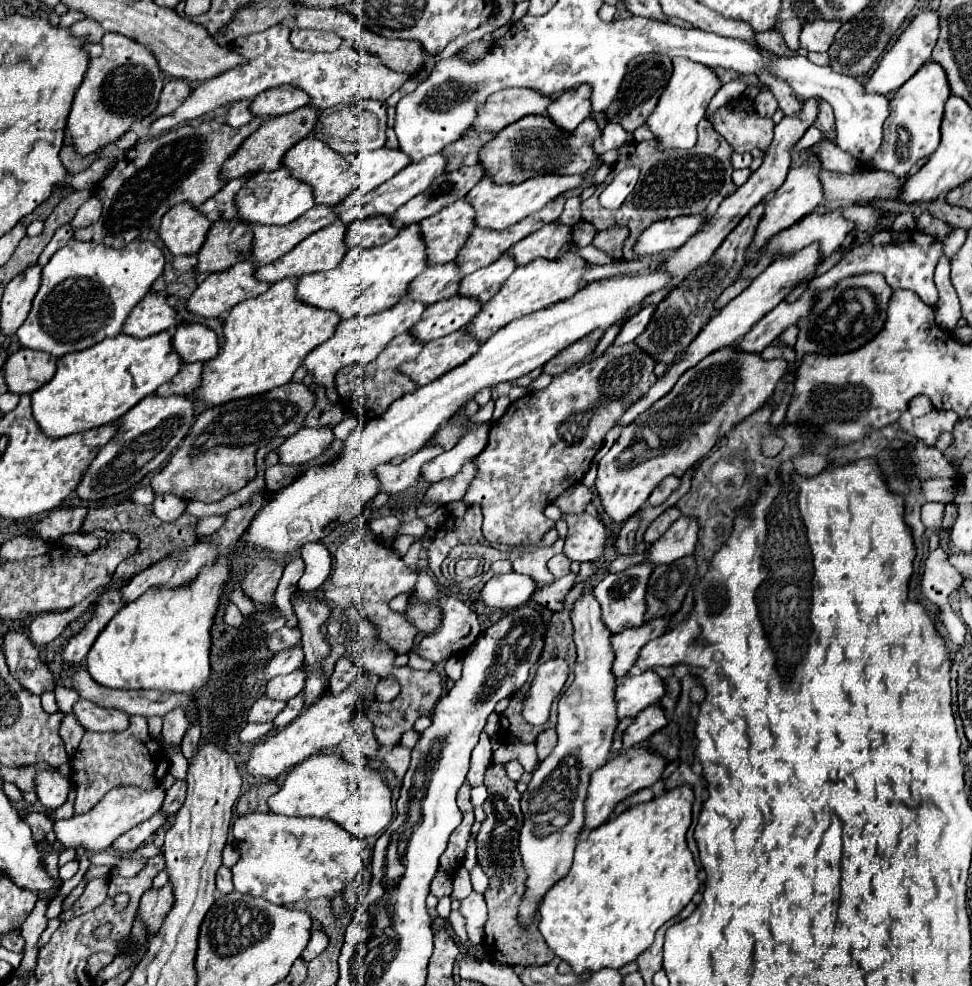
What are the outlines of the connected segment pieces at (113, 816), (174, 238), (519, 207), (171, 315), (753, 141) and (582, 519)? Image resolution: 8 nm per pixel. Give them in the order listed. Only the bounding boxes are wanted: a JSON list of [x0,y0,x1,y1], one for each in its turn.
[[54,785,166,851],[160,203,210,255],[470,175,584,229],[122,291,178,337],[710,97,772,153],[564,513,608,561]]

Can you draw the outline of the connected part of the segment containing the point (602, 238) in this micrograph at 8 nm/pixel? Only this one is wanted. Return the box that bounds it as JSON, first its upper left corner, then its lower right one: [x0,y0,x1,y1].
[592,225,630,259]

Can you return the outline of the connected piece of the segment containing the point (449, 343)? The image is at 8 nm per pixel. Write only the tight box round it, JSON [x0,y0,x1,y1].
[400,329,480,385]

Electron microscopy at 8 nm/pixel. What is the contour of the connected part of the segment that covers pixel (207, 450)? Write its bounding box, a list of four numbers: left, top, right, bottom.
[150,381,316,503]

